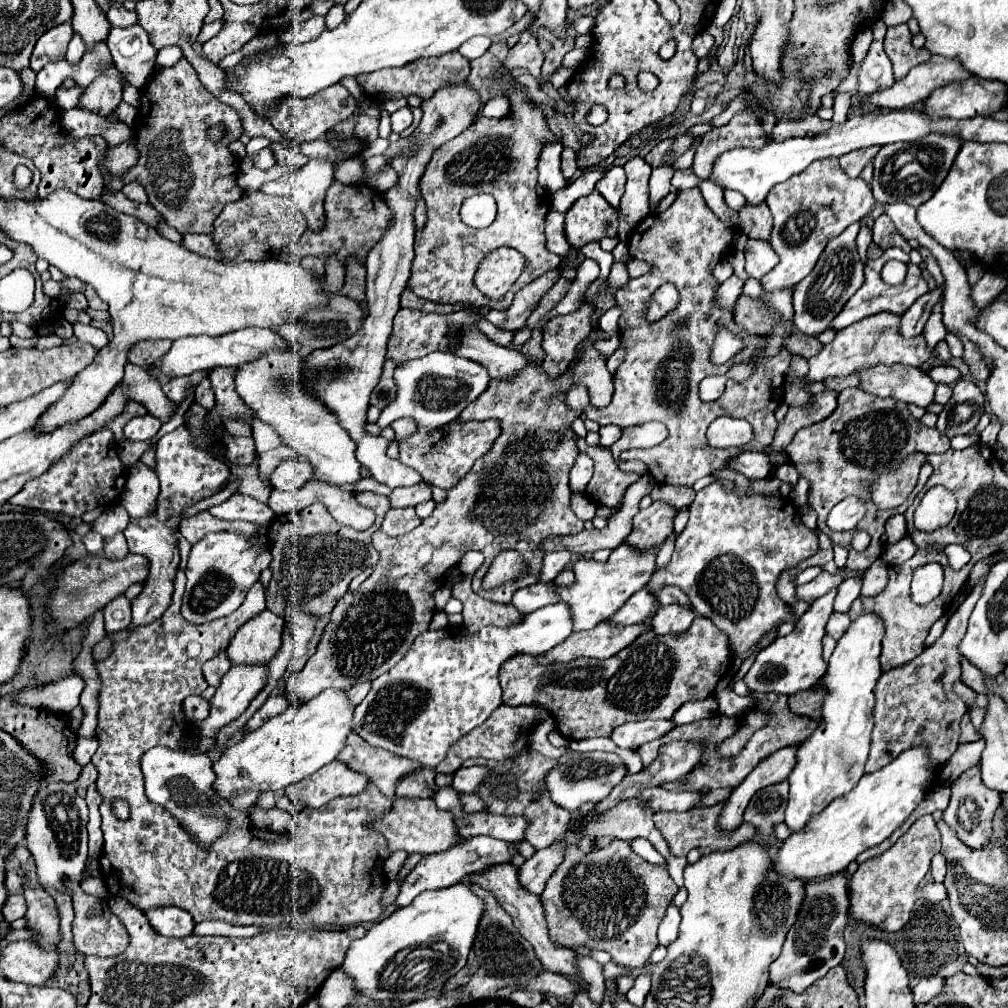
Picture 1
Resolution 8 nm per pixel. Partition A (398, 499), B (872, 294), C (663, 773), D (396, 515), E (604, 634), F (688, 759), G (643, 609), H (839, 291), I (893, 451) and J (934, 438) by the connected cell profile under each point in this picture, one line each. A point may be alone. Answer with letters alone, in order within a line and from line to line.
A
B
C F
D
E
G
H
I J

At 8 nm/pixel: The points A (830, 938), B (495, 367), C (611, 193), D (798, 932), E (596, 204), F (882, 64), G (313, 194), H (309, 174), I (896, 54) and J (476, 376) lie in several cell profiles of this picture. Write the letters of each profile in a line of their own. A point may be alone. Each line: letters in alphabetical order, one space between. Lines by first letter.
A D
B
C
E
F
G H
I
J

